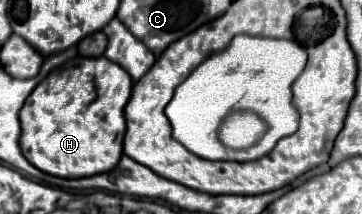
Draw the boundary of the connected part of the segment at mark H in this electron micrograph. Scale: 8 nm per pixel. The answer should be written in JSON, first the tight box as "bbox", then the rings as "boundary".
{"bbox":[20,57,134,179],"boundary":[[[74,57],[44,77],[20,109],[20,149],[44,173],[78,179],[108,173],[122,155],[124,107],[134,81],[106,57]]]}

